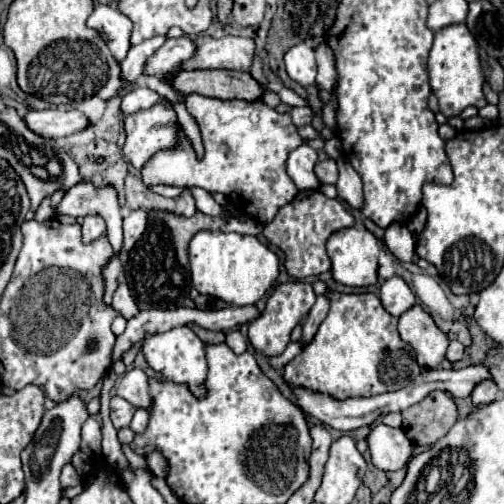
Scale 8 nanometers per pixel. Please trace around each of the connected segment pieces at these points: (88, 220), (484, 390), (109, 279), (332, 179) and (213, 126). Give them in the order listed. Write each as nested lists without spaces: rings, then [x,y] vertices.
[[[85,216],[83,218],[83,226],[81,226],[81,234],[83,234],[83,242],[93,242],[95,238],[101,238],[107,234],[105,230],[105,222],[101,216]]]
[[[483,378],[483,382],[477,382],[477,386],[475,386],[473,394],[471,394],[475,408],[481,408],[481,406],[493,402],[497,398],[497,392],[499,392],[499,388],[497,388],[495,380]]]
[[[121,252],[113,254],[107,264],[101,270],[103,280],[105,280],[105,294],[103,294],[103,304],[111,306],[111,298],[115,294],[115,290],[119,288],[119,282],[123,278],[123,262],[121,262]]]
[[[327,158],[323,162],[315,164],[315,174],[323,184],[335,184],[337,182],[337,164],[335,160]]]
[[[189,94],[185,96],[185,106],[201,130],[205,148],[203,158],[195,156],[191,138],[179,130],[179,146],[175,146],[175,150],[159,150],[159,154],[143,166],[143,182],[147,186],[199,186],[207,192],[221,192],[243,216],[261,224],[271,222],[277,210],[299,192],[285,172],[289,152],[303,144],[303,138],[291,124],[291,116],[279,114],[263,100],[217,100]]]

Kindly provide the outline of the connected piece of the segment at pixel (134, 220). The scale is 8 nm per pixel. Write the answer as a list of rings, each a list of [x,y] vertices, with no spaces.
[[[133,210],[125,220],[123,220],[123,250],[131,250],[135,242],[141,238],[141,234],[147,228],[147,212],[145,210]]]

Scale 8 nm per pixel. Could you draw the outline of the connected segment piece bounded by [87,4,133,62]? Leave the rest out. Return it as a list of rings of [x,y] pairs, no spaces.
[[[99,4],[93,14],[87,20],[87,26],[91,26],[93,30],[97,30],[101,34],[101,38],[107,42],[111,54],[115,56],[115,60],[123,60],[127,50],[129,50],[129,36],[131,36],[131,28],[133,22],[119,12],[113,6],[107,4]]]

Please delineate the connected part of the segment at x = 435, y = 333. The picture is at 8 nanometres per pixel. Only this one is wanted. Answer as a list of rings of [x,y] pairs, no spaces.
[[[419,304],[401,314],[399,334],[417,352],[421,368],[437,368],[443,362],[449,338],[435,326],[433,318]]]

